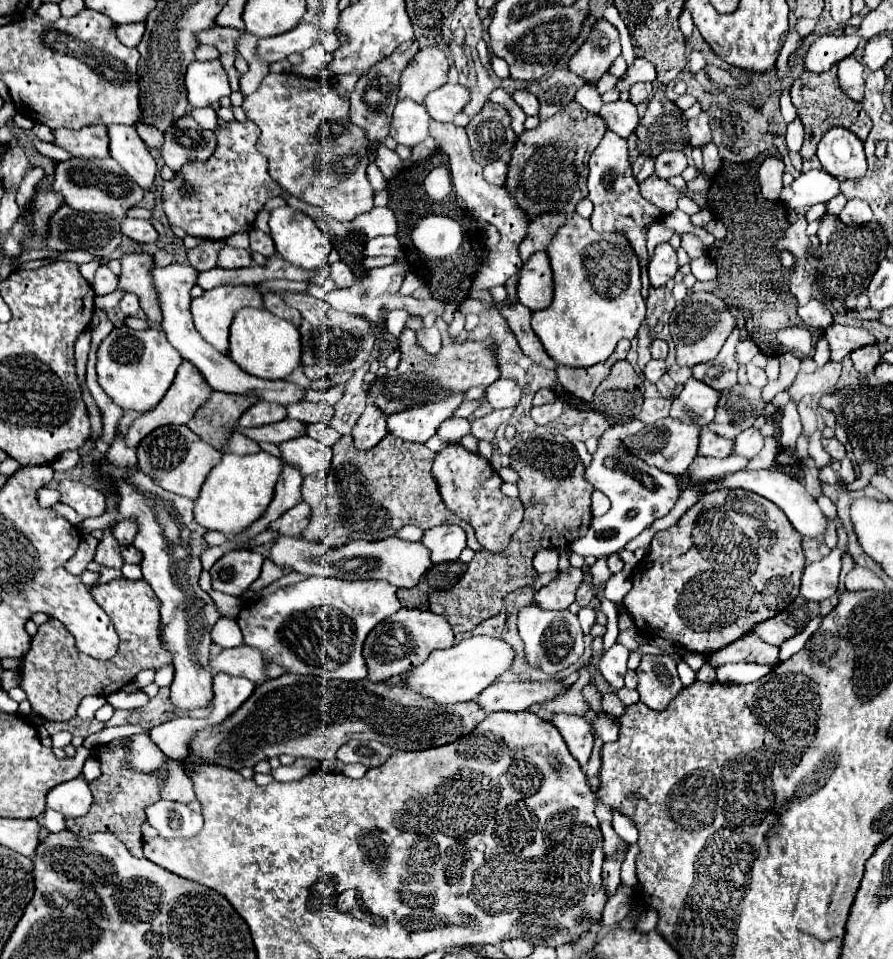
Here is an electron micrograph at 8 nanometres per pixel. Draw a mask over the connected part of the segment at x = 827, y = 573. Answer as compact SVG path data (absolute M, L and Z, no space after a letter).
M838 528L837 546L821 561L809 563L803 571L801 579L801 595L807 601L823 601L837 593L839 585L839 571L841 571L841 553L846 552L847 533Z

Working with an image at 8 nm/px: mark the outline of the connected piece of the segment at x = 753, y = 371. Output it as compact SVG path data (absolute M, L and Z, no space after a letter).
M751 362L746 364L746 372L751 385L763 388L767 384L768 379L764 370L752 365Z

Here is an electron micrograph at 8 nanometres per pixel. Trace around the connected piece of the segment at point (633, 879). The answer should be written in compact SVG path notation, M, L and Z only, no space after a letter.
M631 845L629 851L627 851L627 855L625 855L623 867L621 867L621 883L623 885L629 885L629 887L635 887L637 885L637 875L635 875L637 855L639 855L639 847L637 845Z

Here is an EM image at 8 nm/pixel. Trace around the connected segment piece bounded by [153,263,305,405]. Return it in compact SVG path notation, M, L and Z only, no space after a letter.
M167 265L163 269L155 269L153 271L153 283L155 289L159 291L159 301L161 301L161 311L163 311L163 323L161 329L165 331L169 343L181 353L183 359L191 361L207 379L207 383L215 389L215 391L223 391L223 393L235 393L235 395L257 395L261 401L269 401L269 403L279 403L279 405L289 405L289 403L299 403L305 397L305 389L299 387L293 381L265 381L259 377L253 377L249 373L245 373L235 361L231 361L231 357L221 355L215 347L209 347L209 343L205 343L205 339L201 339L201 335L197 333L193 319L191 319L191 311L189 311L189 303L191 303L191 287L197 283L197 269L193 269L191 265Z

